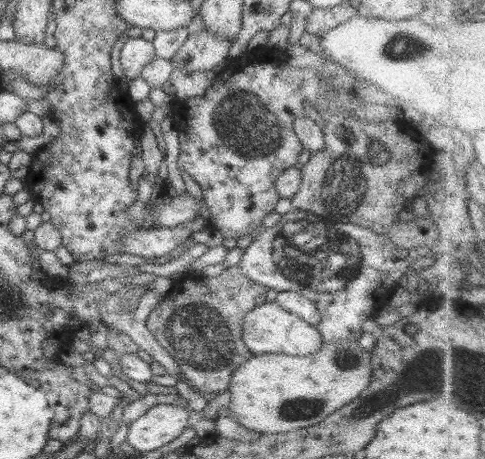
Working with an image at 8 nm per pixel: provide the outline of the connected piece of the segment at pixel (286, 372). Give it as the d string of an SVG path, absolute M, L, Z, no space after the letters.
M358 340L323 342L321 349L304 356L253 355L232 373L229 411L237 423L253 433L285 434L315 426L369 387L371 360L372 352L362 348Z

